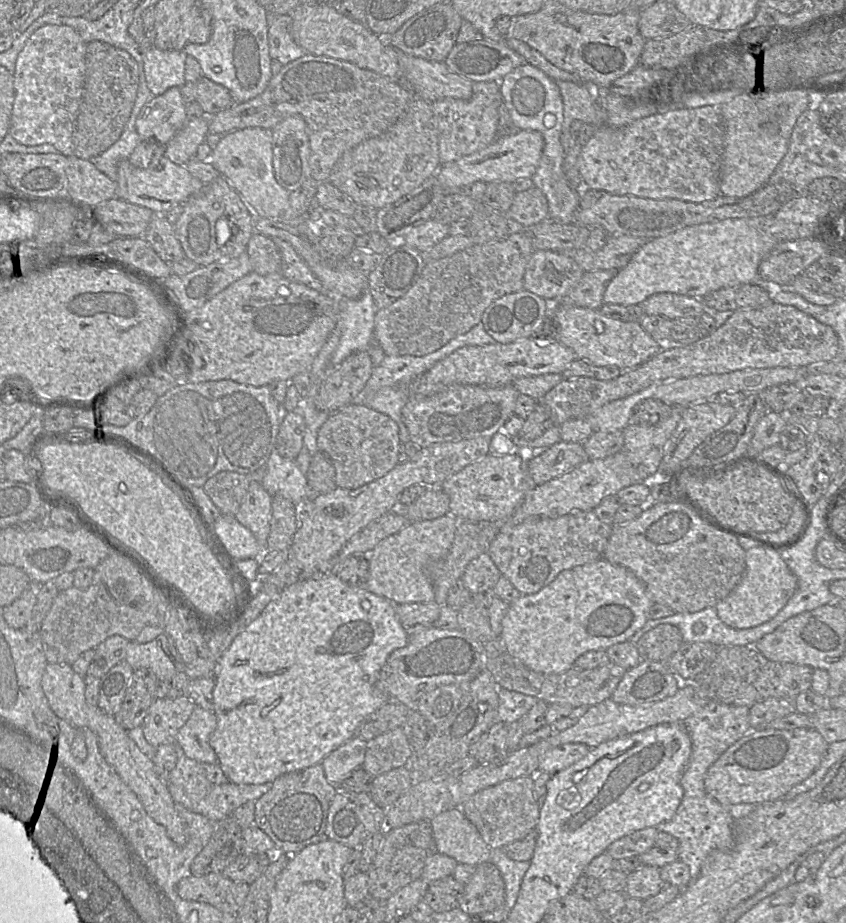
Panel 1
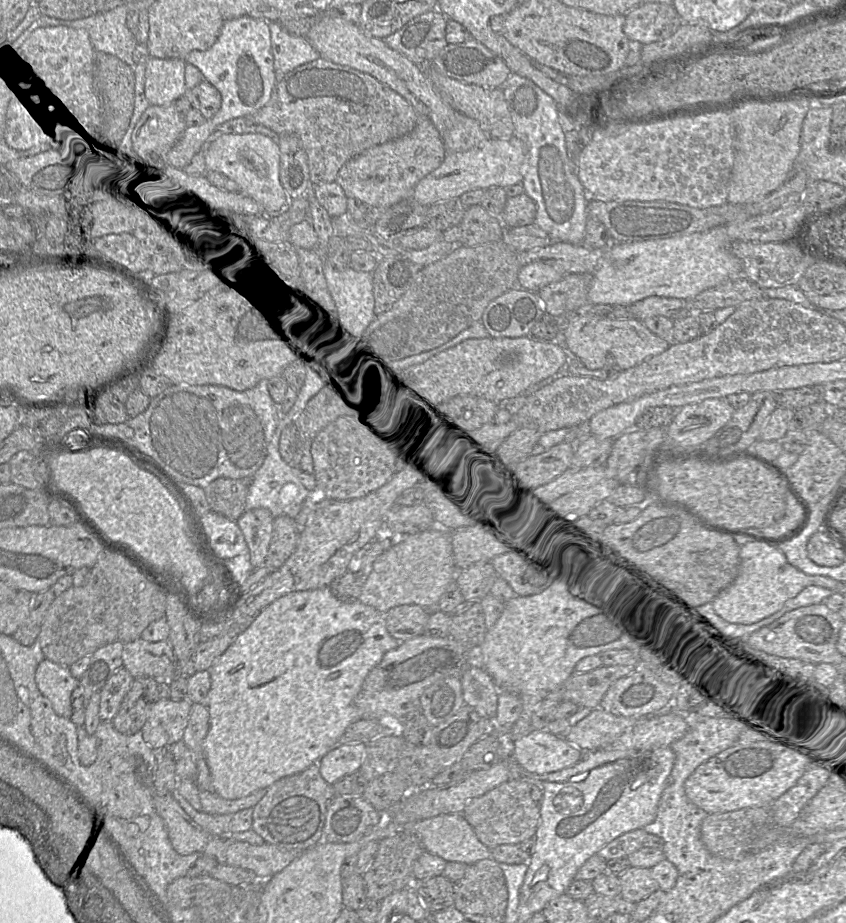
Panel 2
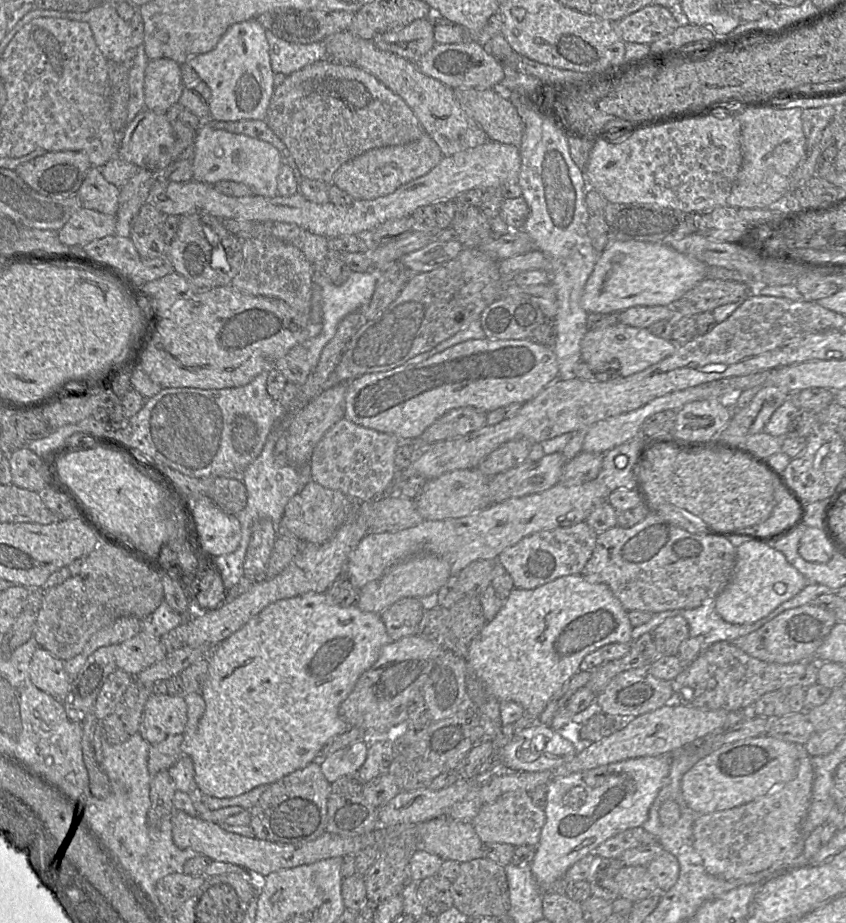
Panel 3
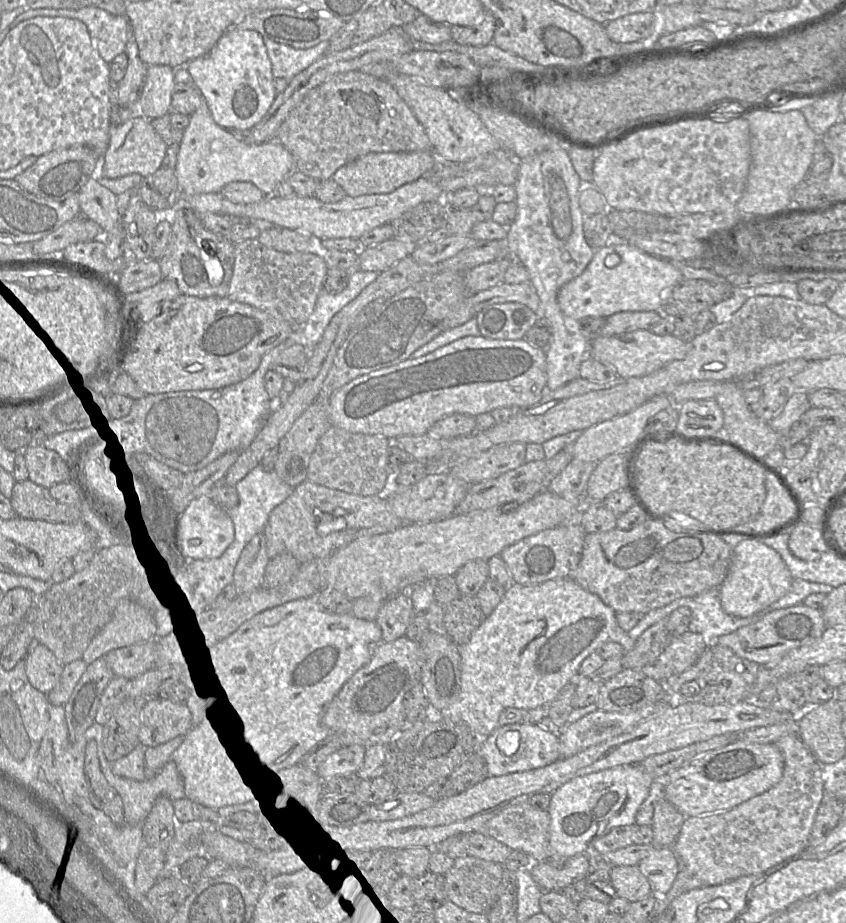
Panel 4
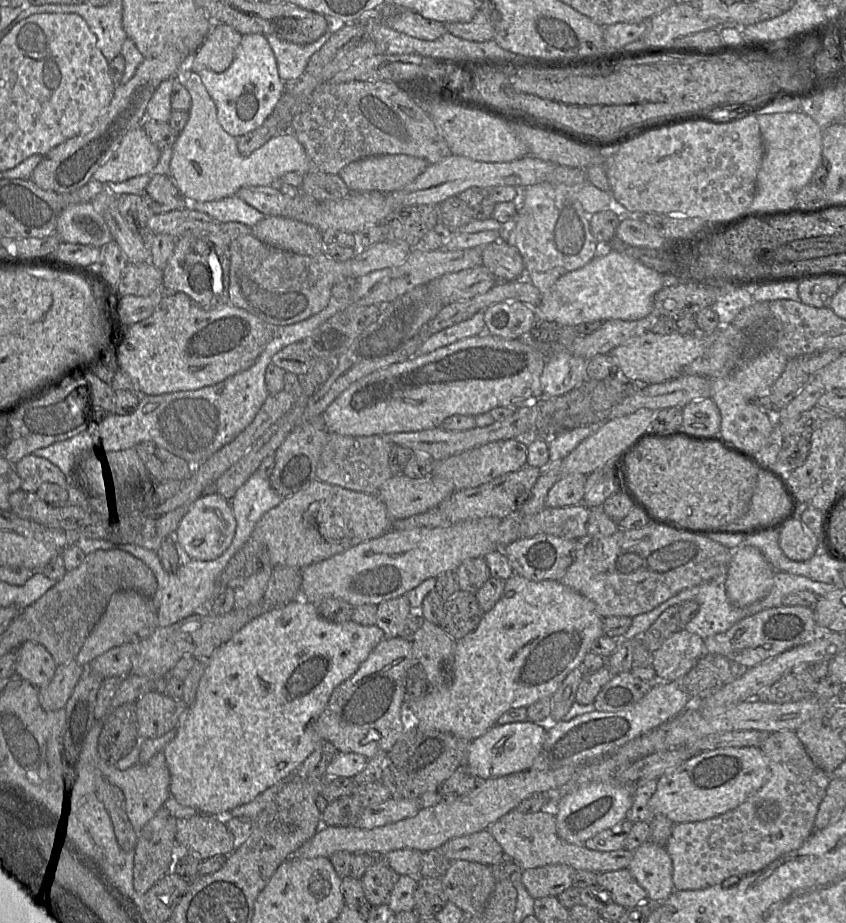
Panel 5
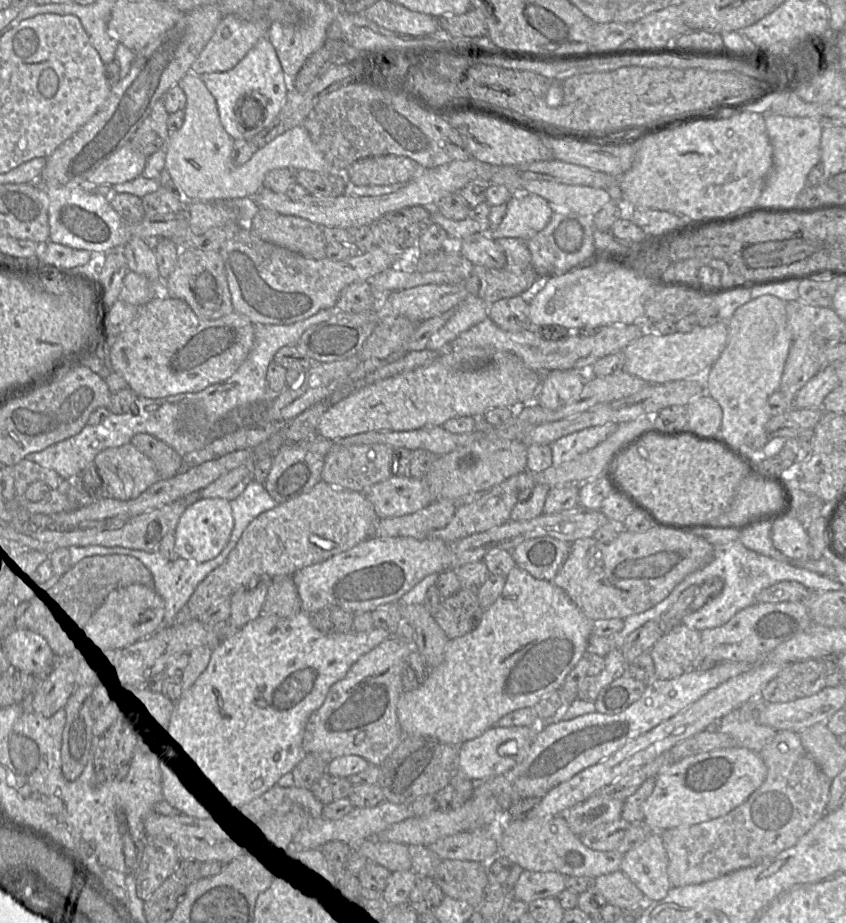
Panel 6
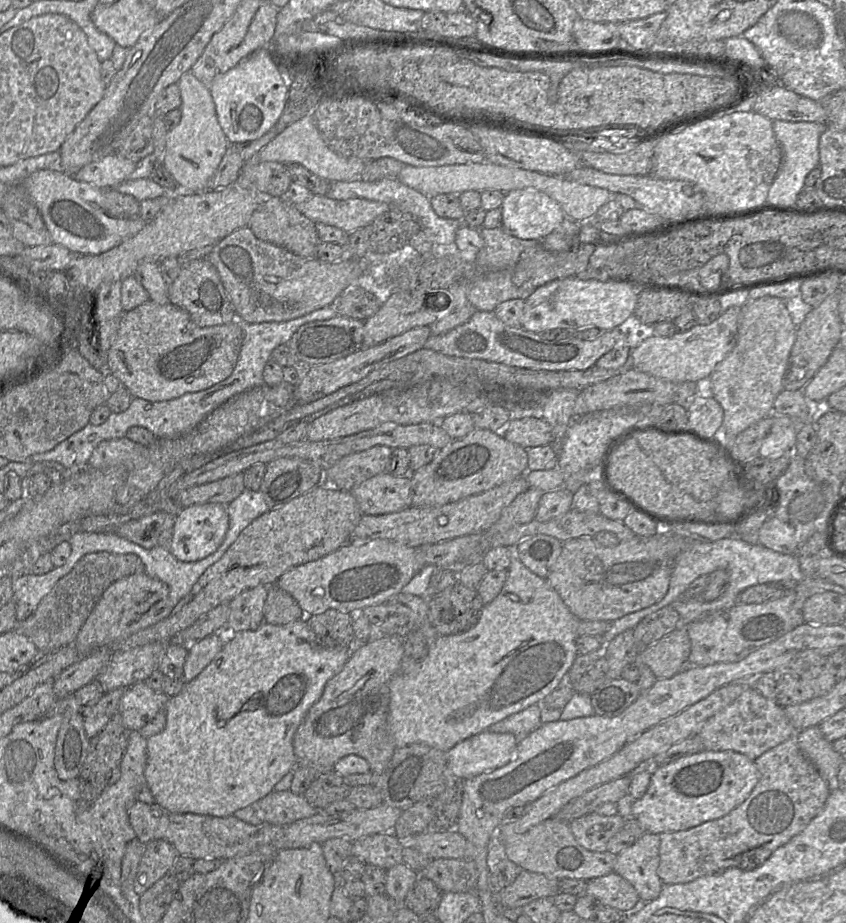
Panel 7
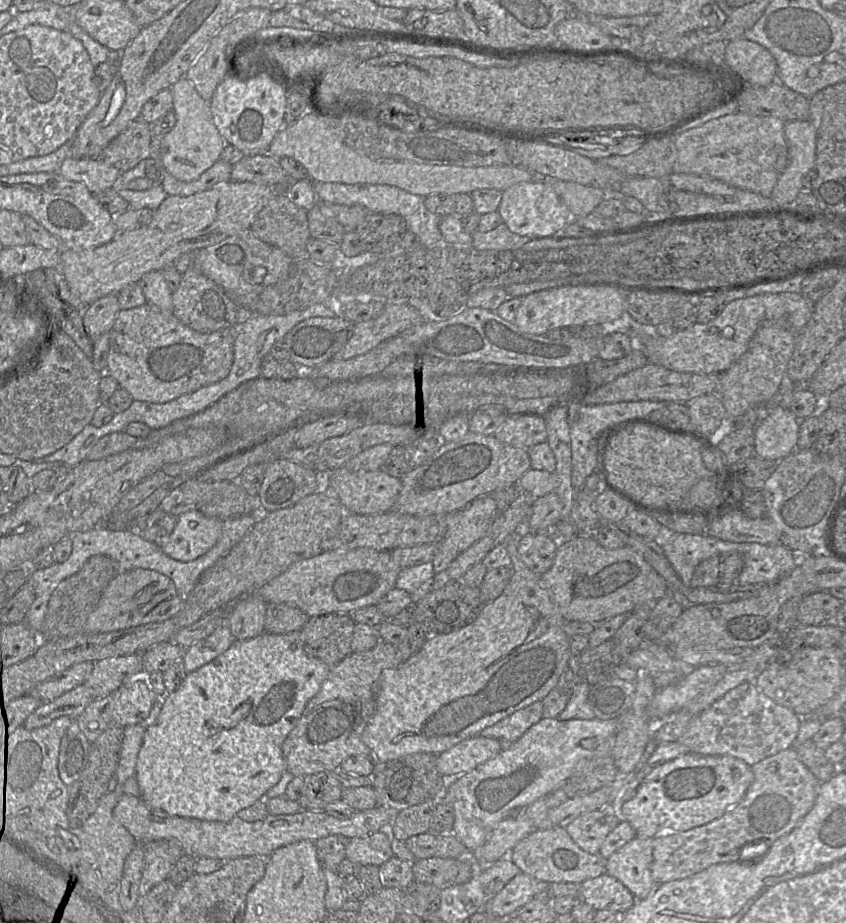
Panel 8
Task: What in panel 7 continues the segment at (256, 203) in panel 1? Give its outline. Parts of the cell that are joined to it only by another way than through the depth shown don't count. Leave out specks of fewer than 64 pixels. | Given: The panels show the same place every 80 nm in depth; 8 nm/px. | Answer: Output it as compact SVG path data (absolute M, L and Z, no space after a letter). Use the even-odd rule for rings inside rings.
M190 72L184 73L177 84L181 95L181 105L179 107L181 119L179 124L166 134L162 163L185 192L203 192L207 189L207 182L219 166L230 143L217 120L215 104L210 89ZM311 114L292 123L271 140L256 155L258 161L272 161L281 164L298 163L313 174L328 181L355 181L360 176L366 161L357 157L343 157L331 150L321 137Z

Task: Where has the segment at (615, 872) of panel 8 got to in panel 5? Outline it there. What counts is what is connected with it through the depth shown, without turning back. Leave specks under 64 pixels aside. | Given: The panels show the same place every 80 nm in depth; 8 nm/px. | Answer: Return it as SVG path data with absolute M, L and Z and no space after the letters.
M648 841L633 851L627 868L647 892L647 900L659 903L674 891L672 860L665 847Z

